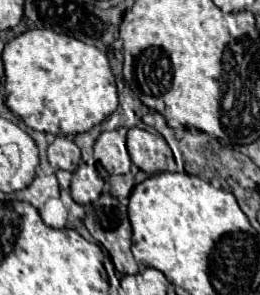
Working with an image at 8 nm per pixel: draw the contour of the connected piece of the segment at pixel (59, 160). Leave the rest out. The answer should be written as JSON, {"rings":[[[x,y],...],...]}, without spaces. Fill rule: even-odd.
{"rings":[[[65,135],[55,137],[55,141],[47,149],[47,155],[53,169],[65,169],[65,171],[75,171],[81,159],[79,147]]]}

